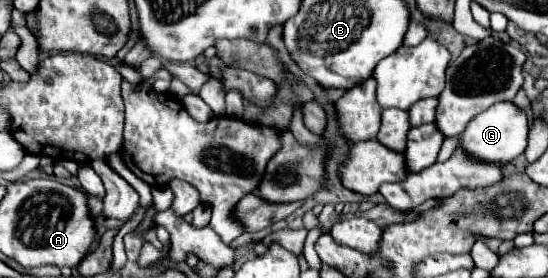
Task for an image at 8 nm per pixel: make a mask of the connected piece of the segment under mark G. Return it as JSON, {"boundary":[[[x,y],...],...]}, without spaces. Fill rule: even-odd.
{"boundary":[[[497,102],[469,122],[465,132],[461,134],[459,148],[467,156],[473,156],[475,160],[487,160],[487,164],[507,166],[525,152],[527,132],[529,132],[529,124],[525,112],[511,102]]]}

